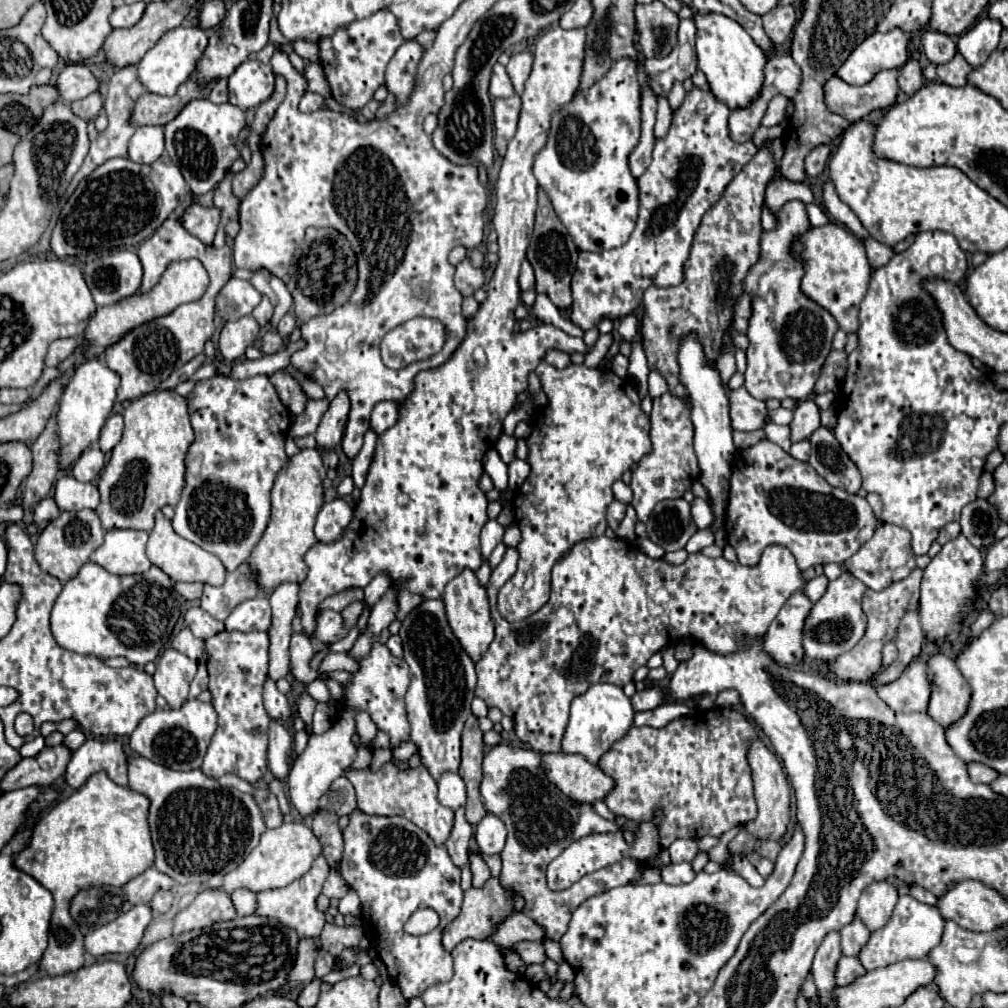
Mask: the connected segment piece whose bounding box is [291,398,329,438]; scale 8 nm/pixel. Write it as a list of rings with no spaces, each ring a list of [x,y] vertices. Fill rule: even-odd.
[[[309,398],[307,400],[307,406],[303,410],[303,414],[297,416],[297,422],[295,426],[291,428],[291,436],[307,436],[307,434],[315,434],[317,426],[319,426],[319,420],[323,416],[323,412],[329,408],[329,400],[323,398],[323,400],[313,400]]]

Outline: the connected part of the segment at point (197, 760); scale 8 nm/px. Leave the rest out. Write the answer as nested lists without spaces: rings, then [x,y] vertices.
[[[187,700],[177,710],[167,708],[167,710],[155,710],[147,714],[131,734],[129,746],[139,756],[155,760],[155,764],[163,764],[175,770],[195,770],[203,762],[205,750],[211,742],[215,728],[217,728],[215,708],[201,700]]]

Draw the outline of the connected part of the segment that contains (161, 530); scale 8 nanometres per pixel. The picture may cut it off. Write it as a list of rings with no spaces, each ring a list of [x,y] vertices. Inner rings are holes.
[[[163,512],[155,514],[155,526],[153,526],[153,530],[149,534],[149,542],[147,542],[147,558],[151,560],[151,564],[159,566],[175,582],[203,582],[203,584],[219,586],[219,584],[223,584],[225,574],[227,574],[223,562],[215,554],[181,538],[171,528],[171,520],[165,518]]]

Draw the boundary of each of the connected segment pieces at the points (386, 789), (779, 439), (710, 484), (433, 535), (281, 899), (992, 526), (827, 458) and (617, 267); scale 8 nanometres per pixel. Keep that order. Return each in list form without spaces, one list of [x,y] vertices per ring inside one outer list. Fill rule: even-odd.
[[[391,760],[385,762],[377,772],[373,772],[371,768],[363,768],[363,770],[347,768],[343,776],[353,784],[357,792],[357,808],[361,812],[375,816],[403,814],[415,826],[425,830],[435,840],[435,844],[443,844],[451,834],[453,812],[437,800],[437,782],[427,772],[427,768],[423,768],[423,764],[409,768],[409,766],[399,766],[397,762]]]
[[[767,424],[767,426],[765,426],[765,434],[767,434],[767,438],[769,438],[771,442],[779,444],[779,446],[781,446],[785,452],[789,450],[789,446],[791,446],[791,440],[789,440],[789,434],[791,434],[791,430],[789,430],[789,426]]]
[[[689,332],[687,336],[681,336],[679,342],[679,354],[677,354],[677,362],[679,362],[679,380],[687,390],[687,398],[689,398],[689,408],[691,408],[691,422],[695,426],[695,454],[699,460],[699,468],[701,468],[701,484],[709,490],[711,502],[713,502],[713,514],[715,514],[715,522],[713,528],[709,530],[699,530],[691,536],[691,540],[687,542],[685,550],[687,552],[699,552],[705,546],[713,544],[713,530],[723,526],[723,516],[725,516],[725,502],[727,502],[727,492],[729,492],[729,478],[731,478],[731,468],[733,468],[733,460],[737,454],[737,448],[731,440],[731,422],[729,422],[729,398],[727,398],[727,390],[721,382],[719,370],[715,364],[711,364],[703,352],[703,346],[699,344],[699,338],[695,336],[695,332]]]
[[[551,28],[537,38],[535,54],[533,54],[533,70],[525,82],[523,106],[519,116],[517,134],[509,140],[507,152],[503,156],[503,164],[497,180],[497,204],[493,216],[493,228],[497,232],[499,244],[499,262],[489,282],[487,298],[479,304],[479,310],[467,320],[467,334],[459,348],[451,354],[451,358],[431,370],[423,370],[413,380],[413,390],[403,400],[399,400],[399,420],[395,426],[387,428],[379,438],[373,454],[373,462],[367,472],[365,486],[361,488],[361,498],[355,504],[353,518],[343,534],[331,542],[313,544],[305,554],[305,564],[309,566],[309,574],[301,584],[299,592],[299,610],[301,624],[307,636],[313,636],[317,626],[317,608],[319,604],[349,588],[365,588],[379,572],[385,572],[391,582],[399,582],[401,588],[419,594],[423,598],[441,598],[443,588],[451,582],[463,568],[471,568],[473,572],[481,566],[481,548],[479,548],[479,532],[487,522],[487,500],[485,492],[479,488],[479,476],[483,474],[483,456],[487,446],[491,448],[503,432],[503,420],[515,406],[515,396],[527,390],[527,376],[537,368],[539,360],[543,360],[549,348],[561,352],[583,352],[587,354],[591,348],[585,346],[581,338],[567,336],[563,330],[549,326],[549,332],[539,332],[539,338],[519,338],[513,334],[513,312],[519,302],[519,268],[525,260],[525,250],[529,244],[529,236],[533,232],[533,220],[537,210],[537,180],[533,176],[533,158],[545,146],[549,120],[555,110],[567,104],[575,90],[579,88],[581,72],[583,72],[583,56],[585,56],[585,32],[587,28]],[[475,348],[485,352],[485,364],[479,366],[473,360]],[[407,494],[409,502],[405,506],[399,504],[399,496]]]
[[[317,856],[317,858],[315,858],[313,868],[311,868],[305,876],[297,878],[295,882],[291,882],[289,886],[259,892],[259,894],[257,894],[259,908],[257,908],[257,912],[255,912],[255,914],[281,920],[285,926],[295,928],[295,930],[297,930],[297,934],[299,934],[301,938],[319,936],[319,934],[321,934],[321,930],[323,930],[323,926],[325,926],[325,914],[317,910],[315,900],[317,900],[317,896],[321,894],[321,886],[323,886],[323,882],[325,882],[327,874],[329,874],[329,866],[327,866],[325,856]]]
[[[975,500],[961,512],[961,532],[967,540],[989,540],[1001,524],[997,508],[987,500]]]
[[[817,428],[811,438],[811,456],[809,464],[823,476],[831,486],[843,488],[851,494],[857,494],[861,488],[861,476],[851,458],[841,450],[837,438],[827,428]]]
[[[693,86],[687,92],[683,104],[673,112],[673,122],[665,138],[655,140],[653,148],[653,162],[645,170],[643,176],[637,178],[639,184],[639,220],[629,238],[619,248],[607,252],[579,252],[577,270],[571,278],[571,292],[573,292],[573,308],[571,308],[571,322],[583,330],[597,326],[603,318],[615,320],[625,318],[631,314],[643,300],[643,292],[649,286],[675,286],[683,282],[683,264],[689,258],[689,248],[695,236],[695,230],[701,222],[701,216],[723,196],[725,186],[731,178],[755,156],[757,146],[753,142],[737,144],[729,136],[727,118],[731,110],[727,104],[717,100],[711,90],[701,90]]]

